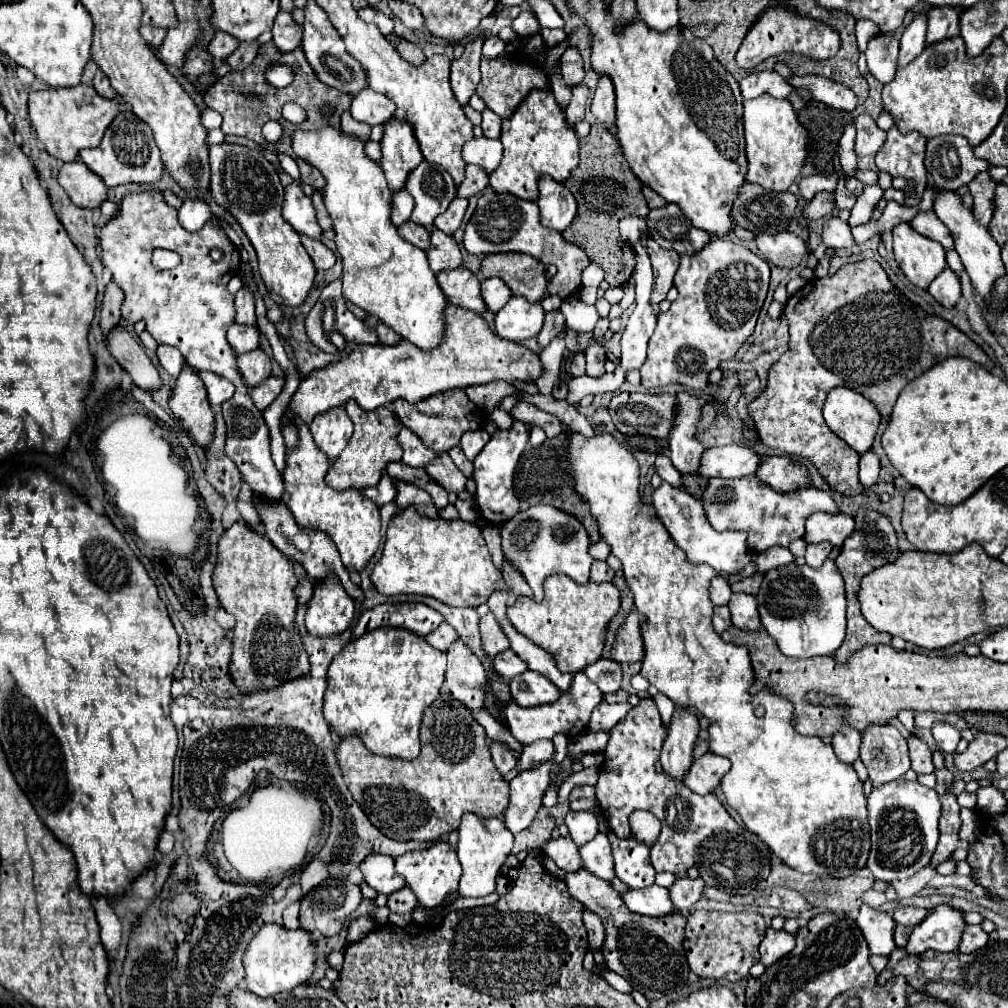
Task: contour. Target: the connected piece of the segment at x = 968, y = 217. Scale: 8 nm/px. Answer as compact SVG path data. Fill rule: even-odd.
M941 191L941 195L935 199L933 211L949 227L949 231L953 235L953 241L955 241L955 251L959 253L959 257L965 265L965 271L971 277L971 285L977 291L977 295L983 299L985 307L989 309L989 305L993 305L991 295L993 295L997 279L1007 275L1007 271L1003 267L1003 261L999 257L999 251L1001 251L999 245L993 241L993 237L989 235L989 231L985 227L981 227L981 225L977 225L977 221L973 221L971 209L965 209L961 205L961 199L953 191Z

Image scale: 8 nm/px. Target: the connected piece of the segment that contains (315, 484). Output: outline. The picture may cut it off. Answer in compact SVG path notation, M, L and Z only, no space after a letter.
M297 425L297 429L299 429L299 445L287 455L287 467L283 471L285 489L289 493L287 507L291 509L301 529L313 529L313 531L327 533L333 539L343 565L349 571L361 573L365 565L369 563L369 559L375 555L379 541L381 541L379 509L371 499L367 499L357 489L347 489L347 491L331 489L325 483L329 459L313 443L307 425Z

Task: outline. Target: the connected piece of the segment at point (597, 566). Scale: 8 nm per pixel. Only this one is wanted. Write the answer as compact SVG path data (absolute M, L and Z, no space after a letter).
M595 561L593 565L591 565L591 581L593 583L611 583L613 581L613 575L615 575L615 571L611 569L611 567L607 567L607 563L605 561Z

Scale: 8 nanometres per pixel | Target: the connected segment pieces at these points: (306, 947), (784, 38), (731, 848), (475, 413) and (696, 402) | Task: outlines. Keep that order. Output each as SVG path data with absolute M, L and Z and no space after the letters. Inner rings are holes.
M263 925L259 933L251 939L249 947L243 955L243 967L245 967L245 985L251 993L259 997L271 997L275 993L291 991L293 987L305 983L313 973L313 941L307 931L287 931L281 925Z
M773 1L769 7L765 7L759 17L749 27L739 51L737 51L737 63L743 69L755 69L759 63L763 63L767 57L775 57L779 53L797 53L805 55L813 61L825 61L835 57L835 53L841 47L841 37L837 29L823 21L815 21L809 17L799 15L795 9L791 9L787 3Z
M643 697L641 703L631 707L627 717L611 729L609 743L603 751L605 761L595 785L601 813L609 819L611 831L621 839L627 837L627 819L637 809L651 811L661 821L661 835L651 847L655 871L681 875L691 865L697 865L705 885L717 887L727 895L745 895L753 891L771 873L769 847L757 835L737 825L715 793L697 795L681 781L673 781L671 775L655 769L665 729L651 697Z
M455 389L449 393L435 393L433 397L427 397L425 401L419 401L415 405L407 403L405 399L397 399L393 403L393 411L397 415L397 419L411 429L429 449L433 449L435 453L443 453L447 449L451 449L453 445L459 443L461 435L465 431L475 431L481 427L483 423L483 411L469 401L469 397L465 395L463 389Z
M687 393L677 395L677 421L669 439L671 449L671 463L675 469L685 473L695 473L703 447L695 439L695 429L701 415L701 405L705 403L705 397L691 397Z

